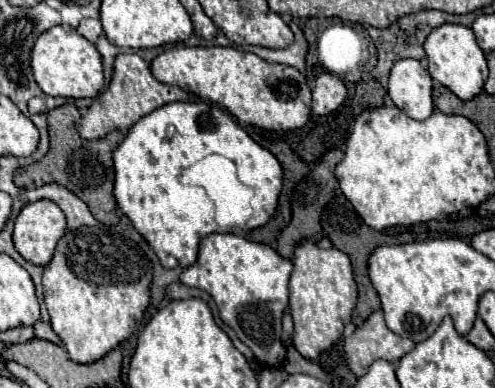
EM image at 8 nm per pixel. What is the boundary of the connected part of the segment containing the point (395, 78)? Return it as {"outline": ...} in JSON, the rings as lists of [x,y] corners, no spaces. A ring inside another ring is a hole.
{"outline":[[[400,59],[390,69],[388,95],[412,119],[426,119],[434,111],[432,77],[416,59]]]}

